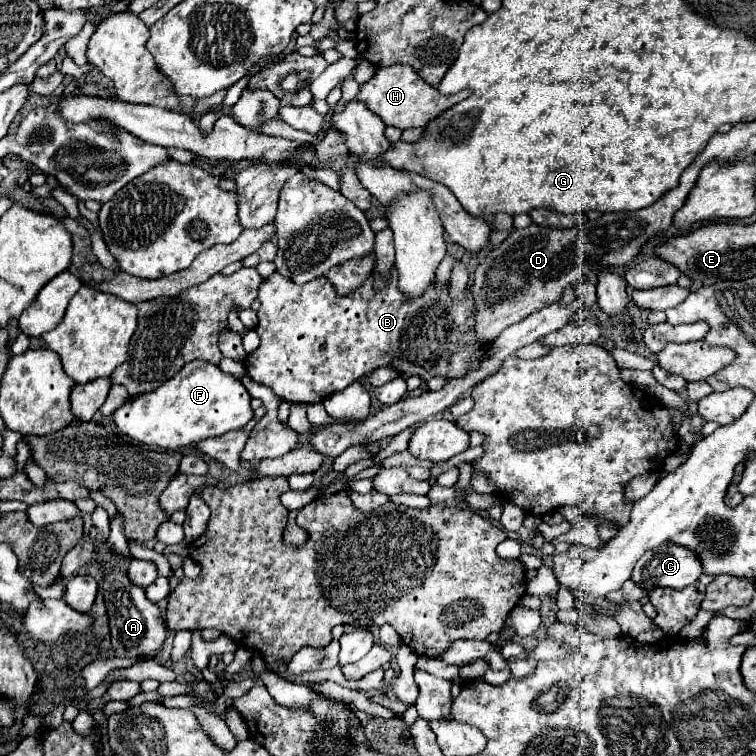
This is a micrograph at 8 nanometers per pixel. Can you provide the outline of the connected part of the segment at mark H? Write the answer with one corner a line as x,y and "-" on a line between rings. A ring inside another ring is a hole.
392,65
378,69
378,73
360,87
358,99
364,99
370,111
376,113
384,123
398,129
414,129
428,125
432,119
436,119
438,115
442,115
444,111
448,111
450,107
454,107
456,103
464,101
470,95
472,95
470,89
462,89
456,95
442,95
438,89
424,83
424,79
420,79
420,75
416,75
410,67

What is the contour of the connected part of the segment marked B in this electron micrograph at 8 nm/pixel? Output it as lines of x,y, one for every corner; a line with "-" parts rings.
392,269
392,275
386,287
374,289
374,277
370,275
362,287
342,297
336,293
334,285
326,277
312,279
310,283
296,285
290,279
272,273
260,285
260,311
256,333
260,335
260,347
246,357
244,365
248,375
266,387
270,387
280,399
290,403
320,403
328,395
346,389
356,379
368,375
378,367
390,367
398,371
402,377
418,375
424,381
432,377
444,377
446,381
466,377
470,371
478,369
478,363
486,357
484,351
488,343
476,339
474,323
476,323
476,307
474,295
466,289
464,299
456,301
450,297
450,281
440,285
434,281
420,299
406,299
406,295
398,289
398,275

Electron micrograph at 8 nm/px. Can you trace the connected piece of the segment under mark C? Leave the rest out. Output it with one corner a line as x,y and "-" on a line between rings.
664,543
656,549
646,551
634,571
632,581
640,583
646,591
656,587
670,587
670,589
684,589
700,579
704,573
702,561
696,551
676,545

